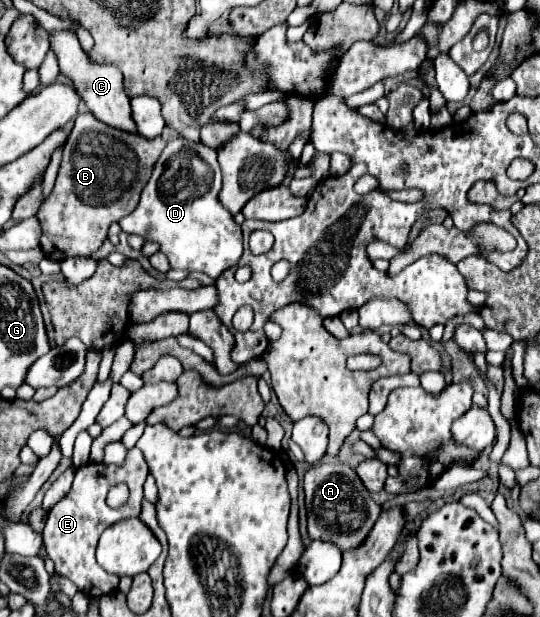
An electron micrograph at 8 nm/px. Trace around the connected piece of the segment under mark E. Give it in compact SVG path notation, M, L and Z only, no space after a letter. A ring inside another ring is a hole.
M137 448L129 450L129 460L123 466L113 464L85 464L77 468L73 486L69 494L59 500L49 512L47 522L43 530L43 540L47 546L49 558L55 562L55 568L77 584L77 588L87 594L91 600L97 600L109 592L115 592L119 588L119 576L113 576L105 572L97 560L95 560L95 548L97 540L103 534L103 530L123 518L137 518L141 512L141 498L143 498L143 484L147 474L143 474L143 454ZM127 482L131 488L129 500L121 508L107 506L107 492L109 488Z

